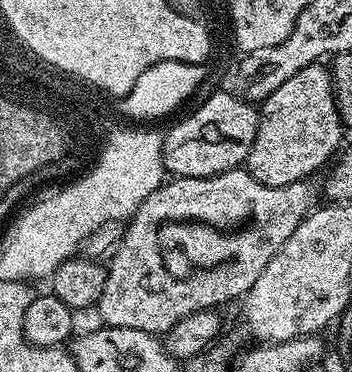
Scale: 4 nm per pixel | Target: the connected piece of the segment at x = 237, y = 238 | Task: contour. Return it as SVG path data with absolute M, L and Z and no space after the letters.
M245 168L228 170L215 176L203 176L202 178L174 177L172 180L166 181L158 190L151 192L151 196L147 196L147 200L143 200L143 204L139 204L139 208L134 212L132 218L128 219L125 226L125 235L121 238L121 243L117 245L117 251L112 258L108 259L103 296L99 296L95 307L96 313L101 313L100 321L106 326L139 328L139 332L164 336L169 333L171 328L175 328L175 324L179 324L179 320L183 320L195 312L221 308L224 302L235 301L234 303L236 303L238 300L244 299L246 292L251 288L251 284L255 284L255 280L259 280L259 275L263 273L263 268L267 268L271 256L275 256L275 252L279 252L279 248L283 248L283 244L287 244L287 236L291 236L291 232L295 232L295 228L299 228L301 221L313 213L318 205L317 192L319 196L319 186L318 183L317 186L315 183L316 181L306 180L304 182L292 182L286 186L268 186L267 184L259 184L259 180L251 177L248 169Z

